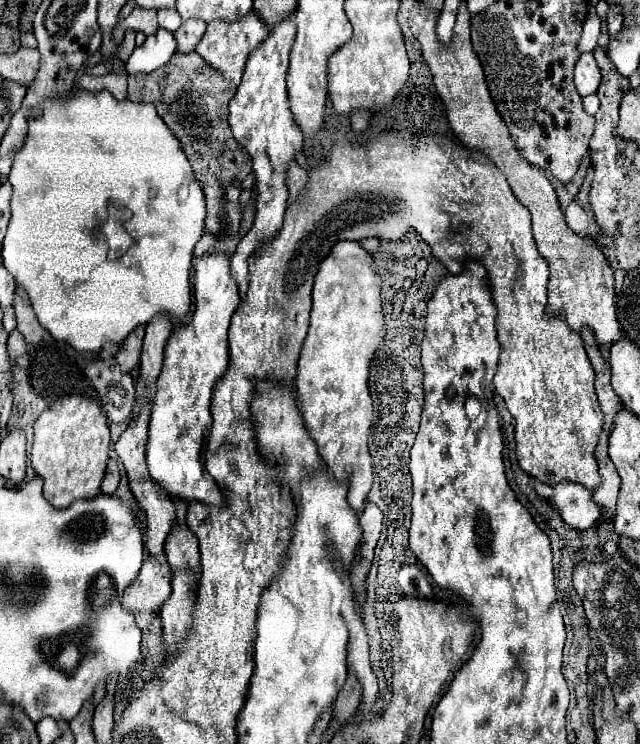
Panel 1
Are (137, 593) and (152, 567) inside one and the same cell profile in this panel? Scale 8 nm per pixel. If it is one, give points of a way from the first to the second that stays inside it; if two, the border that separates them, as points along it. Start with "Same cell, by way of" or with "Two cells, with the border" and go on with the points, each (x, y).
Same cell, by way of (147, 581)

